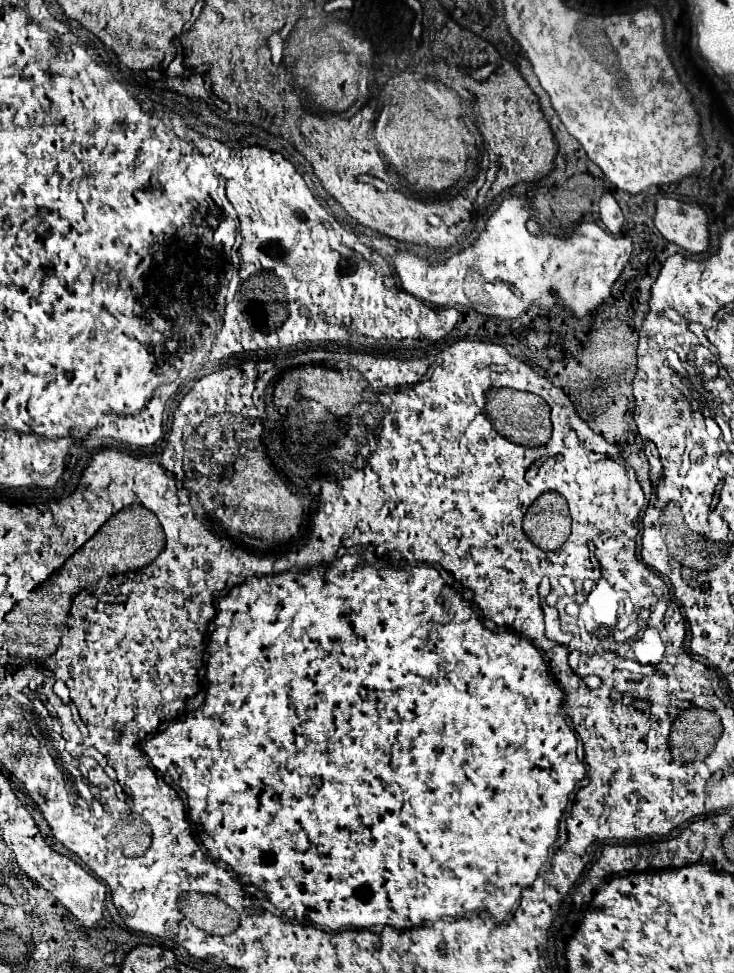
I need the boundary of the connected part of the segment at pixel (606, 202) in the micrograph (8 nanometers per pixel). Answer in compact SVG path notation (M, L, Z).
M604 195L600 199L600 219L612 233L622 231L624 215L622 215L622 209L620 209L620 205L616 203L616 199L612 195Z

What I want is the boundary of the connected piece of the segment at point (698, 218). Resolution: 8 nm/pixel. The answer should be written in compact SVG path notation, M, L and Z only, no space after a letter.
M664 195L658 197L654 225L666 241L690 253L702 253L710 245L706 223L708 217L700 207Z

